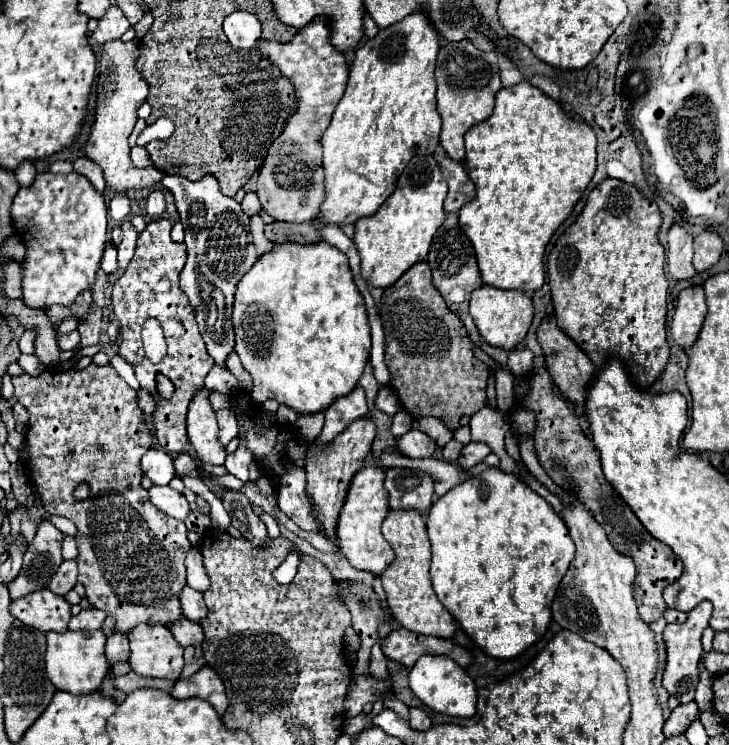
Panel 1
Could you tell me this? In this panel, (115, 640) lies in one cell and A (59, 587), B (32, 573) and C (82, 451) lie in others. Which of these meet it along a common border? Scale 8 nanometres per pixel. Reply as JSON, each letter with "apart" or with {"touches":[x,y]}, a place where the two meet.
{"A":"apart","B":"apart","C":{"touches":[119,632]}}

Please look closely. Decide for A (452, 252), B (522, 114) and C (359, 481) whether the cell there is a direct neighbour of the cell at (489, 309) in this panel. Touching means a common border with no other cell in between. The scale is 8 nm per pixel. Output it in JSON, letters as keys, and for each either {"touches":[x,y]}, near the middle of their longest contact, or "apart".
{"A":{"touches":[470,313]},"B":{"touches":[504,288]},"C":"apart"}

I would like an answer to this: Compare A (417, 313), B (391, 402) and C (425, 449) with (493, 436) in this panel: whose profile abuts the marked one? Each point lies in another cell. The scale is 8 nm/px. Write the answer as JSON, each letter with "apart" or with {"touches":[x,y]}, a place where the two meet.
{"A":{"touches":[478,410]},"B":"apart","C":"apart"}

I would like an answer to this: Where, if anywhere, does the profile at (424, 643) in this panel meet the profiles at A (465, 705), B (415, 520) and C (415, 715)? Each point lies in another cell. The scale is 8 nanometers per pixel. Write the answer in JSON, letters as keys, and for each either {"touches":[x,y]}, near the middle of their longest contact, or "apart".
{"A":{"touches":[438,655]},"B":{"touches":[423,634]},"C":"apart"}

